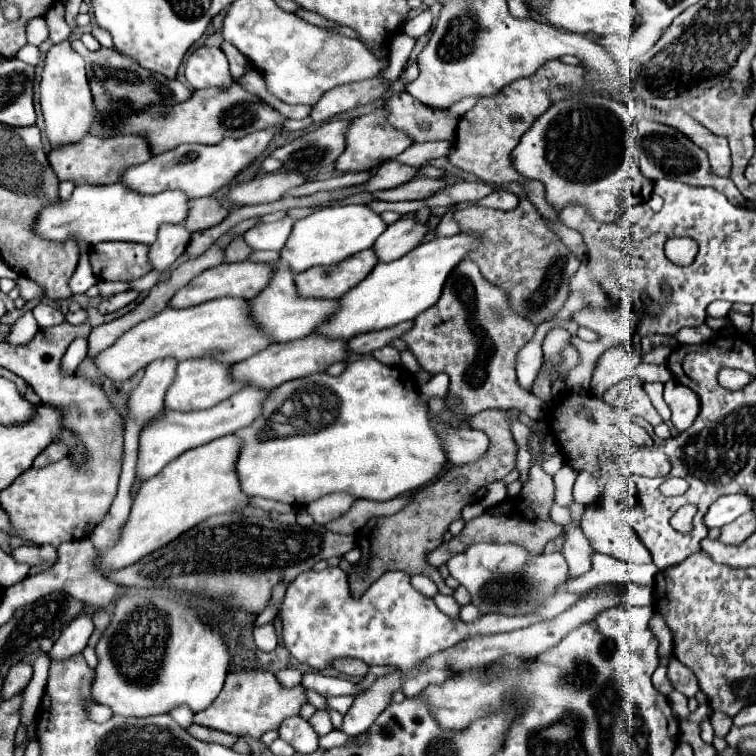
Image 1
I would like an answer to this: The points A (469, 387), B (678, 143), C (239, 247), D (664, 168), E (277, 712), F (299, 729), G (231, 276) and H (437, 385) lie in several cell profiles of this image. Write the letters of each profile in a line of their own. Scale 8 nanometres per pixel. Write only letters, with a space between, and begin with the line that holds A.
A
B D
C
E
F
G
H

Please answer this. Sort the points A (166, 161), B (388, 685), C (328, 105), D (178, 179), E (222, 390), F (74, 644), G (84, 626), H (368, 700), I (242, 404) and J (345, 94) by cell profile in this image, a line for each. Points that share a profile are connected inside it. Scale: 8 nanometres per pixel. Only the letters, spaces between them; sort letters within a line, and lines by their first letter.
A D
B H
C J
E
F G
I

